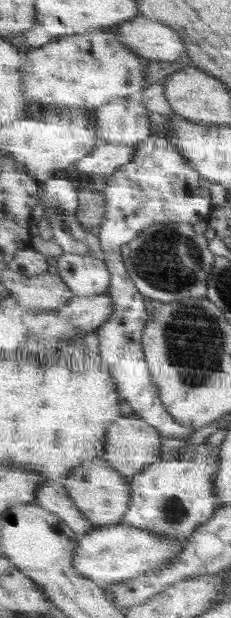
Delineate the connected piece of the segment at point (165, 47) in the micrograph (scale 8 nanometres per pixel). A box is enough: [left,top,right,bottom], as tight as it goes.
[113,16,187,62]

